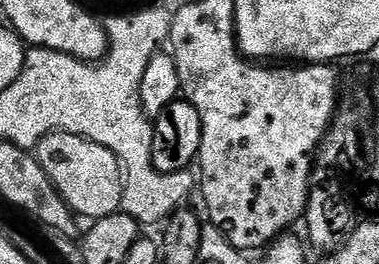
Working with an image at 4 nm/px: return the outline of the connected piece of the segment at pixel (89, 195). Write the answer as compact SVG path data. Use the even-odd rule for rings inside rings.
M54 130L52 134L43 136L43 140L39 140L35 157L74 215L81 217L82 214L88 220L96 220L121 210L121 162L115 152L111 152L103 144L95 144L83 136Z

